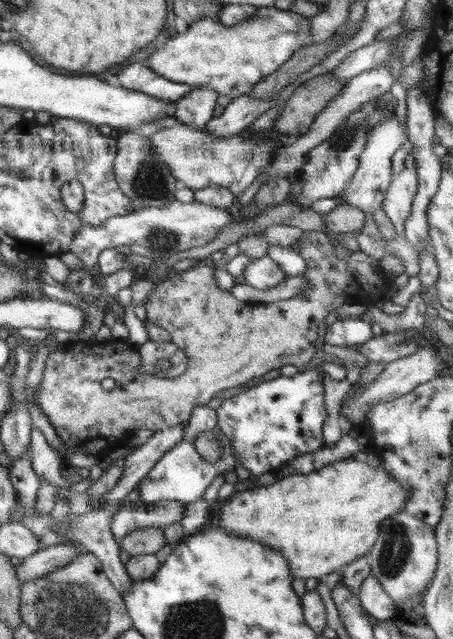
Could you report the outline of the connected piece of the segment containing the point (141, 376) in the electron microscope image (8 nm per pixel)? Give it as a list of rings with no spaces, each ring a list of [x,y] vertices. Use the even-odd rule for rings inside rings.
[[[303,231],[303,237],[299,238],[294,244],[291,245],[291,247],[292,246],[298,247],[298,254],[305,259],[306,269],[302,275],[308,279],[308,286],[302,290],[299,290],[295,297],[289,299],[269,303],[240,304],[238,299],[235,299],[235,297],[229,293],[229,290],[219,289],[219,286],[217,283],[215,283],[214,278],[216,266],[209,261],[197,263],[195,266],[185,270],[184,272],[172,274],[168,280],[156,284],[155,290],[153,290],[153,292],[149,294],[148,299],[146,299],[145,306],[147,309],[147,320],[150,320],[151,323],[155,323],[155,325],[159,325],[163,327],[163,329],[166,329],[170,333],[171,342],[175,343],[179,347],[179,350],[183,351],[183,354],[188,357],[187,369],[185,369],[183,374],[178,375],[177,377],[172,377],[170,380],[164,380],[161,378],[155,378],[153,375],[150,376],[148,373],[139,373],[133,379],[133,369],[127,369],[127,367],[123,367],[123,371],[125,371],[125,373],[121,371],[121,367],[119,367],[119,349],[123,349],[123,347],[119,347],[119,345],[115,345],[115,343],[107,342],[107,345],[102,345],[101,343],[99,344],[96,342],[76,341],[60,351],[51,353],[51,355],[49,355],[49,357],[46,359],[46,364],[42,375],[41,389],[37,388],[34,391],[32,399],[34,399],[34,402],[47,416],[49,423],[51,425],[55,425],[57,435],[61,440],[60,446],[58,449],[55,449],[58,452],[61,467],[65,465],[71,465],[69,462],[69,457],[71,457],[71,454],[75,453],[75,451],[79,451],[79,453],[85,453],[86,455],[96,456],[97,454],[101,453],[102,450],[108,448],[112,441],[123,437],[124,433],[130,433],[132,430],[151,429],[151,431],[156,432],[179,424],[185,424],[191,417],[192,411],[197,406],[214,405],[215,403],[213,401],[213,395],[215,395],[217,392],[220,392],[223,389],[227,390],[231,389],[231,387],[241,386],[253,378],[259,378],[261,375],[265,375],[265,373],[271,371],[271,369],[280,369],[286,365],[294,365],[302,370],[304,368],[310,367],[316,360],[315,355],[317,353],[317,343],[315,342],[320,339],[319,325],[323,323],[323,320],[329,311],[337,310],[344,303],[356,303],[364,306],[367,304],[374,304],[376,301],[381,301],[384,299],[387,291],[389,291],[391,279],[385,274],[383,269],[378,268],[374,264],[374,258],[361,251],[353,252],[344,260],[340,260],[337,258],[335,249],[331,245],[329,238],[321,231]],[[103,379],[113,379],[113,381],[115,381],[115,386],[109,390],[104,389],[101,386]]]

